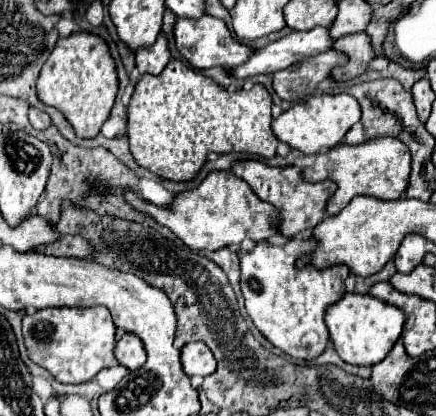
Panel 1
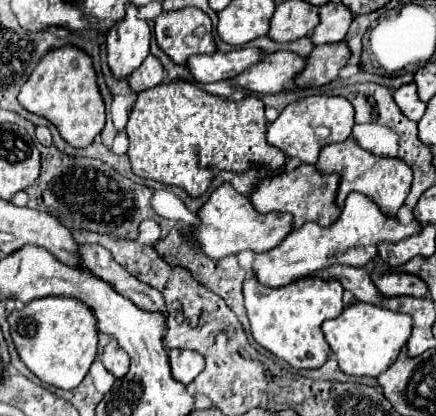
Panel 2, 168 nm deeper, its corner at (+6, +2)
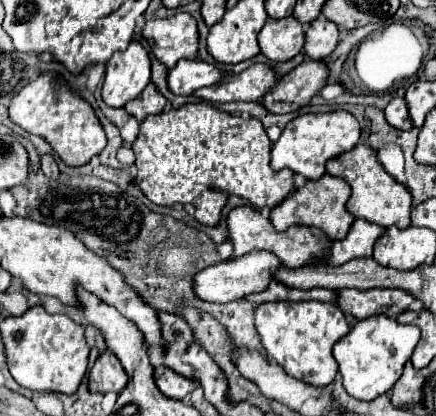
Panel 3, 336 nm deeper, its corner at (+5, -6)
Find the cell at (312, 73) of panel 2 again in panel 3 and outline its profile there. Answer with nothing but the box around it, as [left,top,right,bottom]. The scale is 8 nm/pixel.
[262,60,330,114]

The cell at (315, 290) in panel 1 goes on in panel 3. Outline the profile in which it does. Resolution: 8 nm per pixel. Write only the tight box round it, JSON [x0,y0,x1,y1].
[256,302,350,386]

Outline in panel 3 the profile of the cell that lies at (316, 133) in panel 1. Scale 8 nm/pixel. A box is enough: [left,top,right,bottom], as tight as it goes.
[272,110,360,180]

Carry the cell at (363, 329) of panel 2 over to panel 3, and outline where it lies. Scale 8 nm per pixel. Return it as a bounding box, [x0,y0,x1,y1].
[334,314,420,400]

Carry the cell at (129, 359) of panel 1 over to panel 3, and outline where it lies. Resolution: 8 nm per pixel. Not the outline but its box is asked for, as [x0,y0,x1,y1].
[88,350,128,392]

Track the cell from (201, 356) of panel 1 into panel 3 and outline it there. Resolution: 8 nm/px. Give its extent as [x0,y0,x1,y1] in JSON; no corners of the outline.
[154,366,200,400]

